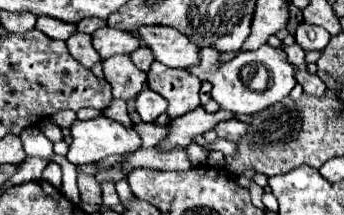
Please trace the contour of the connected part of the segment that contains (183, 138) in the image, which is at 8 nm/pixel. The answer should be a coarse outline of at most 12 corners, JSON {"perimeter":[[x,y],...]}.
{"perimeter":[[196,108],[168,124],[168,138],[156,148],[186,148],[194,136],[234,114]]}

